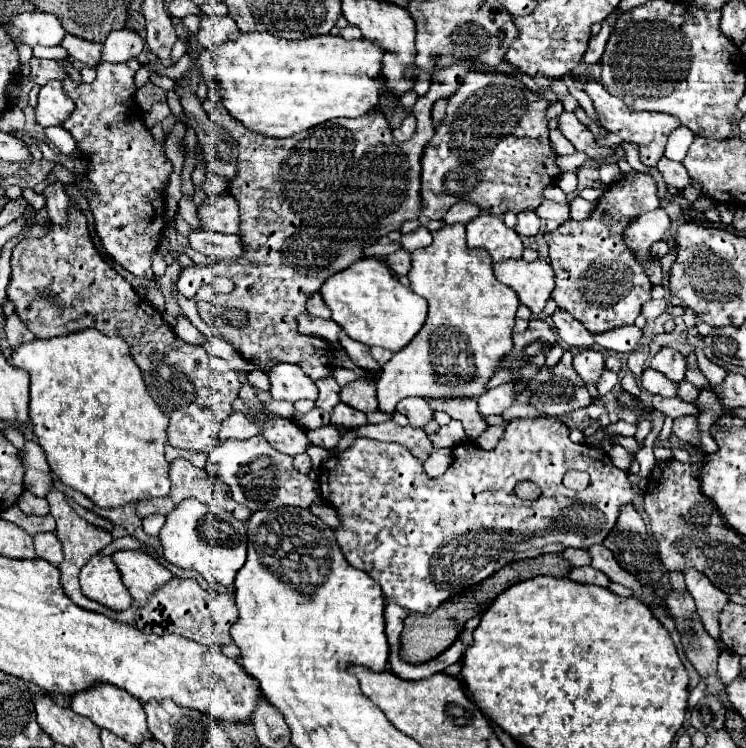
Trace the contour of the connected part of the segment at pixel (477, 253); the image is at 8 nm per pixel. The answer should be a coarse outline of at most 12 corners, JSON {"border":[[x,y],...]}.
{"border":[[464,224],[412,252],[424,328],[378,410],[478,398],[512,350],[516,294]]}

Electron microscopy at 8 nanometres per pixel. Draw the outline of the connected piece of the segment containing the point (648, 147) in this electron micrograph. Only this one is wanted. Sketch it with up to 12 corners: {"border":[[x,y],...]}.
{"border":[[596,80],[584,84],[598,124],[656,166],[680,120],[634,112]]}

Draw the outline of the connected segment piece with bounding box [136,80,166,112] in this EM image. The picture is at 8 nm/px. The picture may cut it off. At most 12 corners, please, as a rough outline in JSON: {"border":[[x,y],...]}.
{"border":[[150,80],[136,92],[136,102],[144,112],[166,92]]}

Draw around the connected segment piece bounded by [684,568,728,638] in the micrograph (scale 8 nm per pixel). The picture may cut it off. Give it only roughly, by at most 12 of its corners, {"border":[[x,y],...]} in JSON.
{"border":[[686,568],[686,588],[712,638],[720,636],[718,614],[728,594],[702,572]]}

